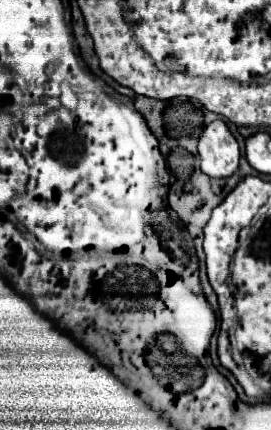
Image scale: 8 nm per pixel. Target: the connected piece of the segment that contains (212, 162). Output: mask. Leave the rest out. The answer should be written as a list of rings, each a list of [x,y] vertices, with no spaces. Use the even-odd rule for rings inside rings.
[[[223,120],[211,122],[199,136],[201,170],[211,178],[227,178],[239,166],[239,144]]]

